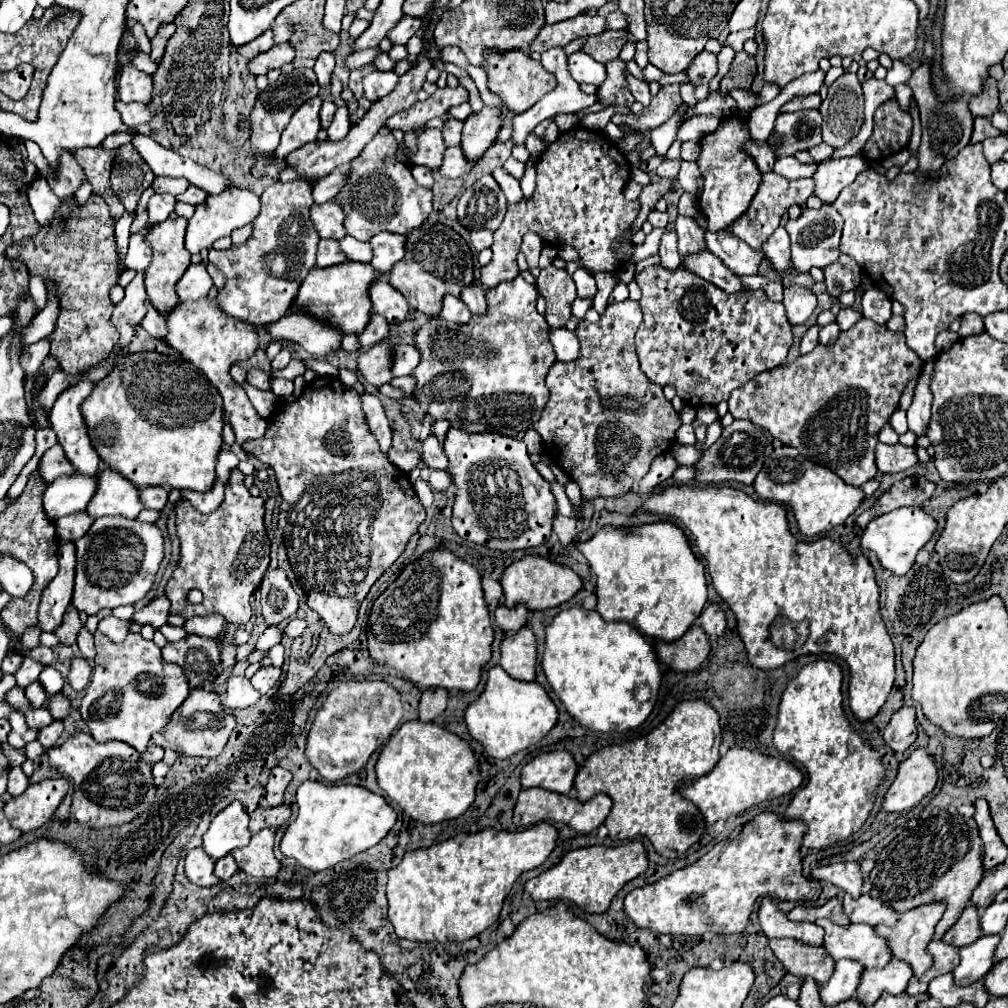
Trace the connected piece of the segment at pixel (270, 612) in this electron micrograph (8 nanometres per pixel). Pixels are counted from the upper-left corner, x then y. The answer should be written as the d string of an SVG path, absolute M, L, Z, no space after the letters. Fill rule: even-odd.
M277 568L265 574L261 582L261 606L263 618L269 626L277 626L297 612L299 596L287 580L285 570Z

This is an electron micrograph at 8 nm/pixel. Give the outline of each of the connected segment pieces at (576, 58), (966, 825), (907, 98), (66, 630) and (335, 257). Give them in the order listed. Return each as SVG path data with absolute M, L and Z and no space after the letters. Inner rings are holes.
M575 52L569 56L569 72L579 84L595 84L599 86L607 78L607 70L601 62L593 60L585 52Z
M919 806L911 810L911 820L905 822L899 834L883 848L875 868L869 874L871 896L883 900L895 912L905 912L929 902L947 900L947 910L935 928L933 938L941 938L961 916L971 900L973 890L983 878L983 842L973 820L973 808L929 808ZM917 824L925 834L917 834Z
M899 84L899 86L895 86L895 90L897 90L897 100L899 100L899 106L903 108L903 112L909 112L909 106L911 106L911 88L909 86L903 86L903 84Z
M69 608L67 614L65 614L65 620L63 620L63 624L61 624L61 628L55 630L55 634L59 636L61 644L65 644L65 646L73 646L77 634L79 634L79 630L81 630L79 614L75 614L75 610Z
M321 240L319 250L317 250L317 268L327 268L345 262L347 256L341 250L337 240Z

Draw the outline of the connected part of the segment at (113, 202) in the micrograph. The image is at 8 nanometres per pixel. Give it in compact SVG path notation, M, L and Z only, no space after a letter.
M83 148L79 152L75 152L75 160L79 162L79 166L83 166L87 180L93 186L93 194L99 194L105 198L105 202L109 204L111 216L119 218L123 214L123 204L115 198L113 190L111 190L111 168L115 162L117 150L105 150L105 148Z

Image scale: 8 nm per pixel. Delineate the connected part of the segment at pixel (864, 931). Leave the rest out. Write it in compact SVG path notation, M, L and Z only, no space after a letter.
M823 918L817 920L819 926L825 928L825 942L827 952L833 956L833 960L849 958L859 960L867 968L885 966L891 960L891 950L885 938L877 936L875 928L869 924L849 924L849 926L837 926L833 920Z

